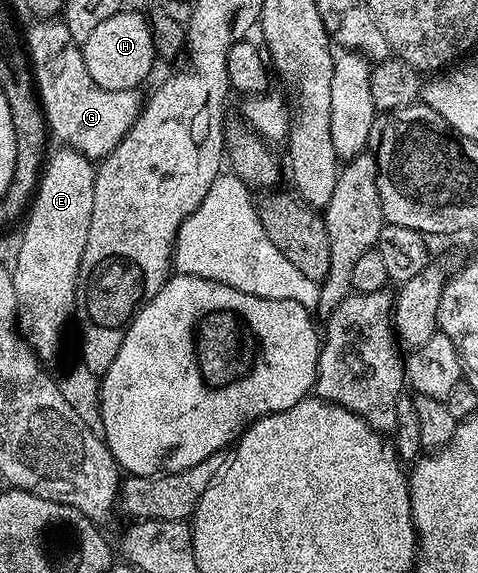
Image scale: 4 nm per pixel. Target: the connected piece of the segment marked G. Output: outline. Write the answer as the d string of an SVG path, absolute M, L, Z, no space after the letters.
M44 19L26 37L26 53L48 120L51 136L67 148L76 149L89 159L103 159L130 131L142 108L142 97L135 89L106 91L90 79L86 71L83 48L72 38L70 31L59 20Z

